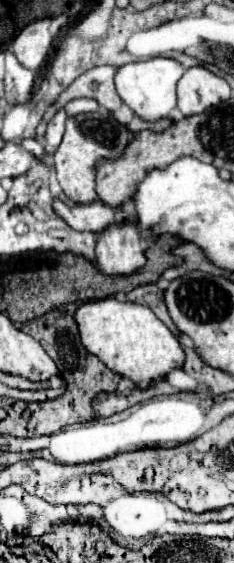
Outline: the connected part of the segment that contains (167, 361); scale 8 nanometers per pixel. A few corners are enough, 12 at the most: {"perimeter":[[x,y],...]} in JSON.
{"perimeter":[[144,305],[76,311],[82,345],[138,389],[186,355]]}

